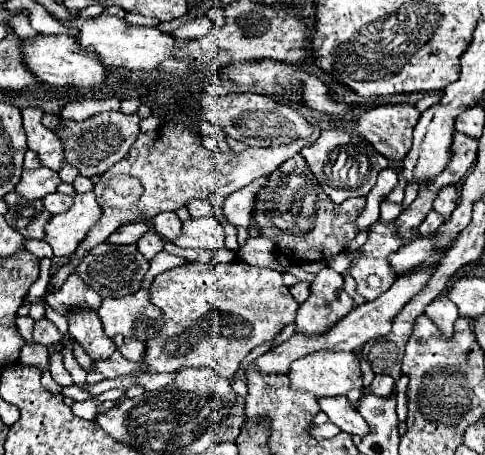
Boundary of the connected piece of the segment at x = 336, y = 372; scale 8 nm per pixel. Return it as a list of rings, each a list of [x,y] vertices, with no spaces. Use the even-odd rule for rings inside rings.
[[[316,351],[310,353],[290,365],[290,383],[292,389],[306,389],[314,393],[316,397],[334,397],[334,395],[346,395],[350,389],[362,387],[362,373],[360,373],[360,361],[354,353],[338,353],[338,351]]]

